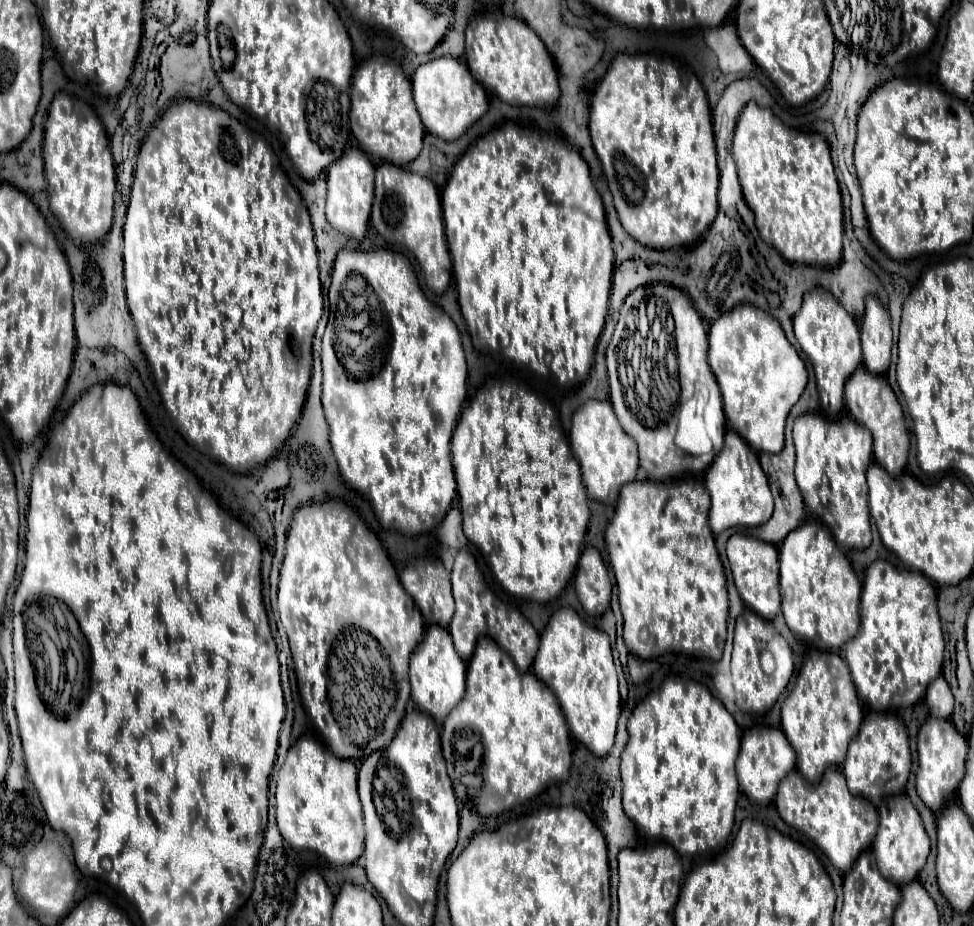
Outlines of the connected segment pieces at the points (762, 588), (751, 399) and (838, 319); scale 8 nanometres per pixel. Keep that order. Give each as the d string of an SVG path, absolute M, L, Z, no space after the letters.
M734 533L728 539L728 561L730 561L730 569L734 575L734 583L736 589L742 597L742 601L746 603L746 607L750 607L752 611L756 611L760 617L772 621L780 609L782 609L782 595L780 595L780 573L778 573L778 551L772 543L742 535L742 533Z
M740 305L712 323L708 341L708 363L720 385L730 427L754 451L782 451L786 417L802 395L808 373L780 323L752 305Z
M814 287L802 299L800 311L794 315L794 335L814 365L816 385L820 393L822 407L828 417L840 415L844 407L844 381L846 377L862 365L860 349L860 329L844 305L826 289Z

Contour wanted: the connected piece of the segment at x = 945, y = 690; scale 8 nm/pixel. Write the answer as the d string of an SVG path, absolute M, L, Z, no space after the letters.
M940 673L926 691L926 703L930 707L930 713L936 717L944 717L948 719L952 715L954 709L954 695L950 689L950 683L944 679L944 675Z

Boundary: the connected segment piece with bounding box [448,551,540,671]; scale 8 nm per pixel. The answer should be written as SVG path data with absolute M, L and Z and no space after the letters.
M460 551L456 555L454 569L452 569L452 591L454 591L454 599L456 599L456 613L448 625L448 631L454 639L454 647L460 653L460 657L464 661L468 661L472 657L476 639L480 635L488 635L488 637L496 639L498 645L514 659L518 671L530 671L532 659L536 655L536 647L540 641L536 629L518 609L506 605L502 599L492 595L474 557L468 551Z

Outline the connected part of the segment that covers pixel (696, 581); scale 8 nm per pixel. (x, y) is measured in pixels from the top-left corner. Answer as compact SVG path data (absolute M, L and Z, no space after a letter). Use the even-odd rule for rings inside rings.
M676 479L676 481L666 481L666 483L632 481L632 483L626 483L620 491L614 519L610 521L610 525L606 529L606 547L608 547L608 555L610 555L610 565L614 569L618 593L620 593L620 607L622 607L622 615L624 615L624 641L630 647L630 651L634 655L638 655L640 659L652 659L652 657L658 657L664 653L688 653L688 655L708 657L714 661L718 661L722 657L724 639L726 639L726 619L728 619L728 591L726 591L724 567L722 567L722 561L716 551L714 535L708 527L708 511L710 511L710 495L708 495L704 483L694 481L694 479ZM642 627L646 627L650 633L650 639L646 639L646 641L640 639Z

